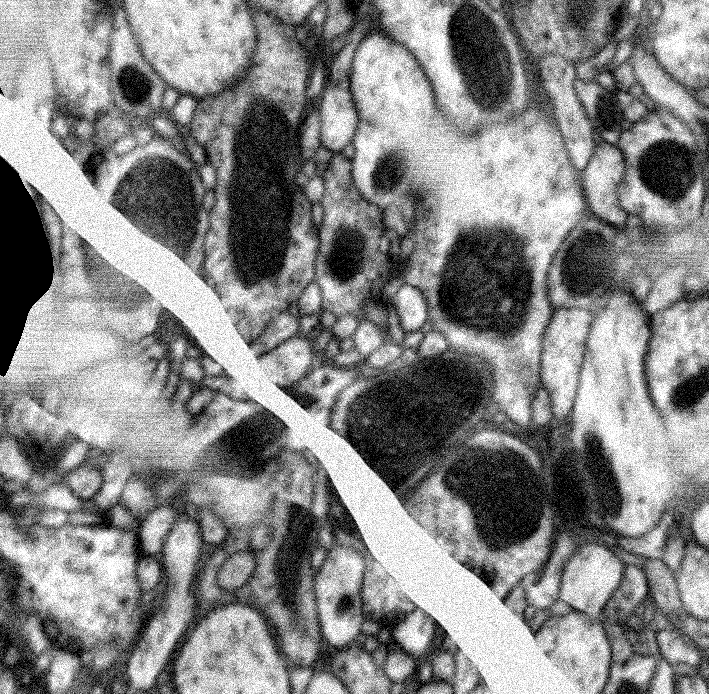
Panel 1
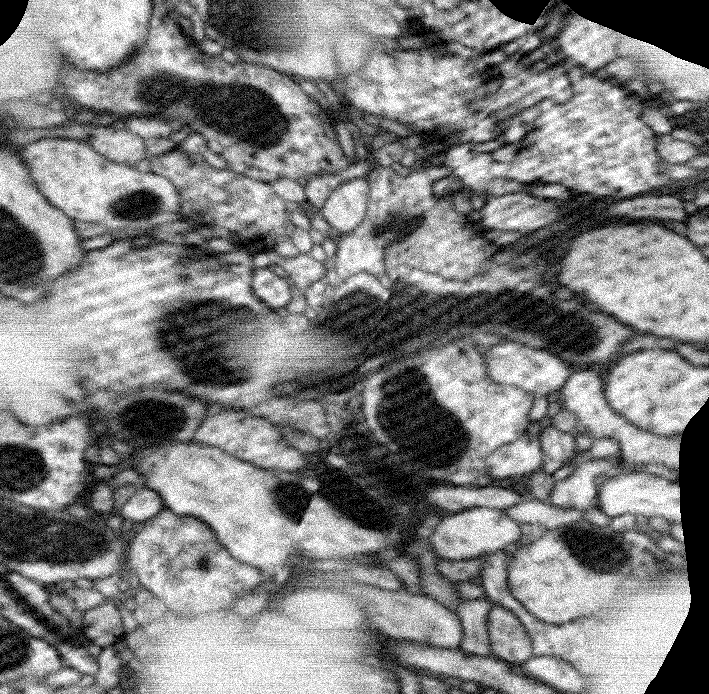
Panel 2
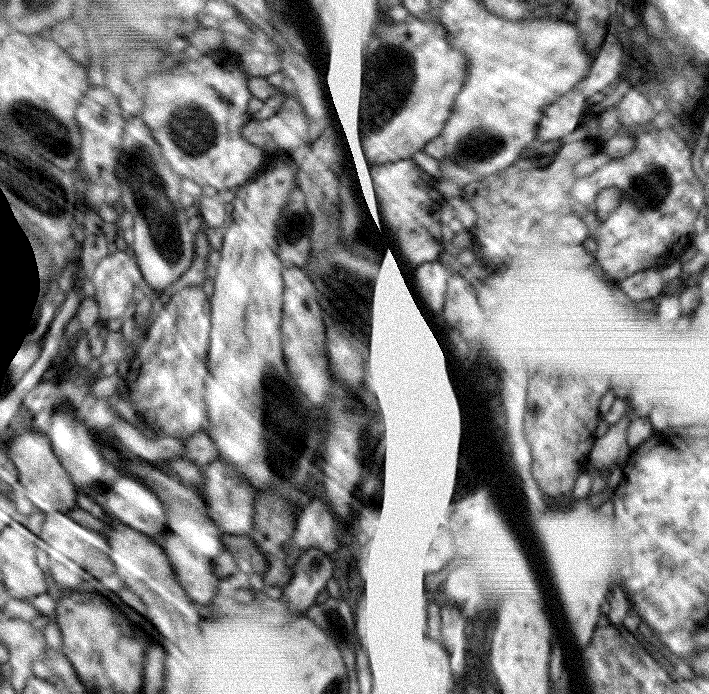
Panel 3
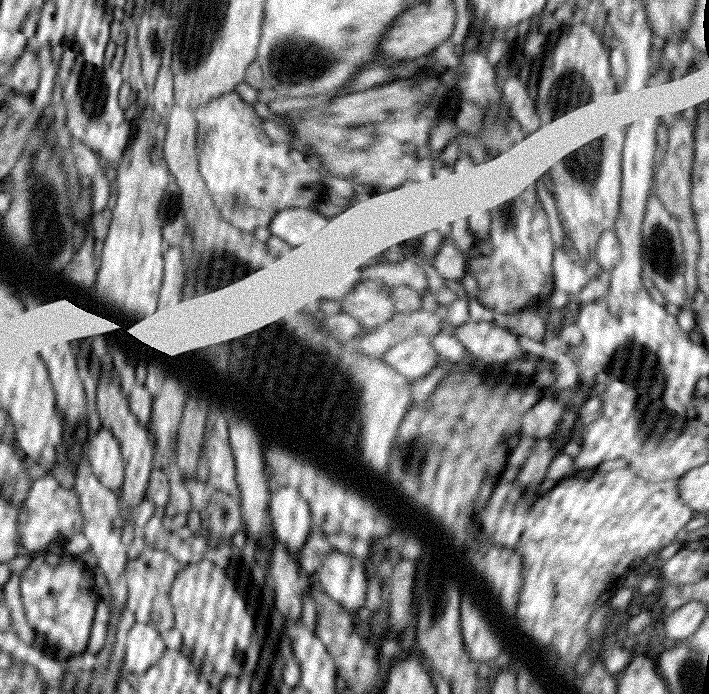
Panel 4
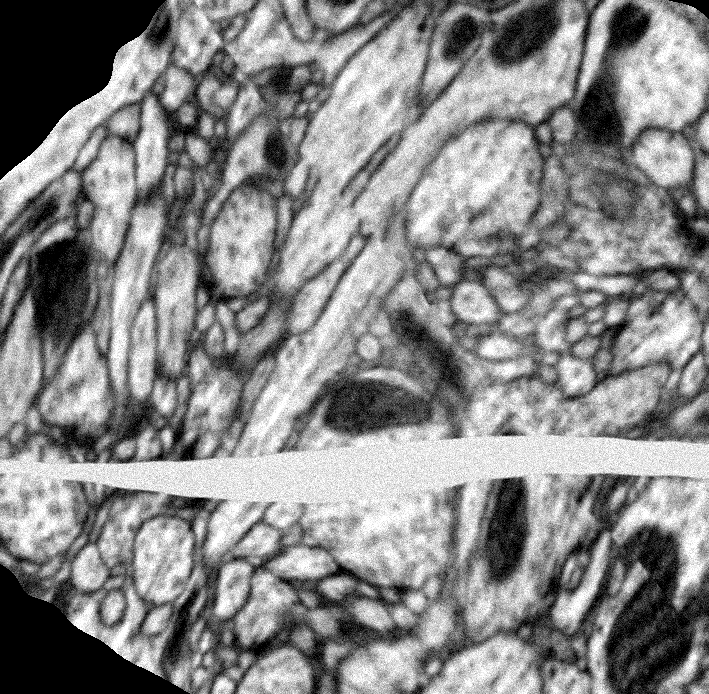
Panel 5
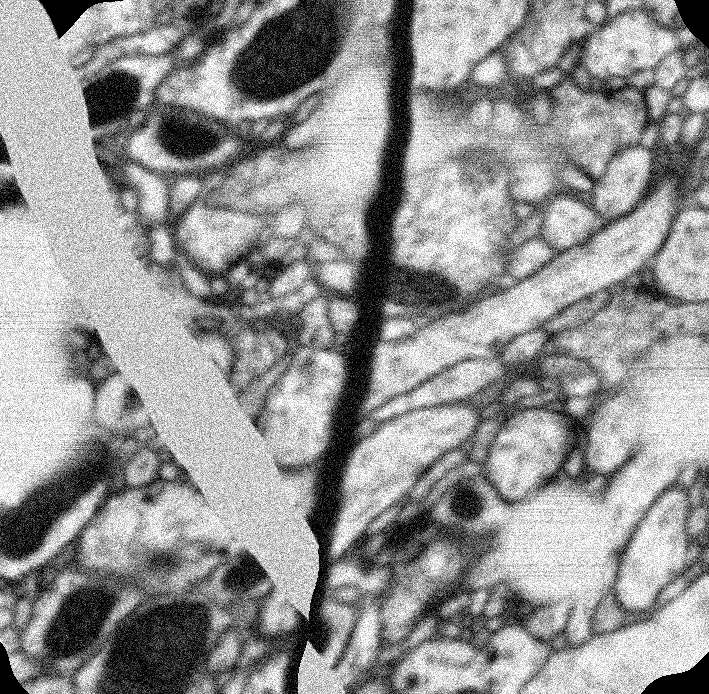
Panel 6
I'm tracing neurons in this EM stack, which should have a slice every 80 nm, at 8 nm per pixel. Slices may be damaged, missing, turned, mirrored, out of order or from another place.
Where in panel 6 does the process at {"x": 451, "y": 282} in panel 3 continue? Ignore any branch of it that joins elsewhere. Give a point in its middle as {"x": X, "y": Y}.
{"x": 345, "y": 314}

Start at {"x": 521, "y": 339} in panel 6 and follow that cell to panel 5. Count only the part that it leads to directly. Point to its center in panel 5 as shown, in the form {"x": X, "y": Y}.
{"x": 253, "y": 389}

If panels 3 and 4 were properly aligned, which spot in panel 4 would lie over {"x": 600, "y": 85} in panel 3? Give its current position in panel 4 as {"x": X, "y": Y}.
{"x": 438, "y": 36}

